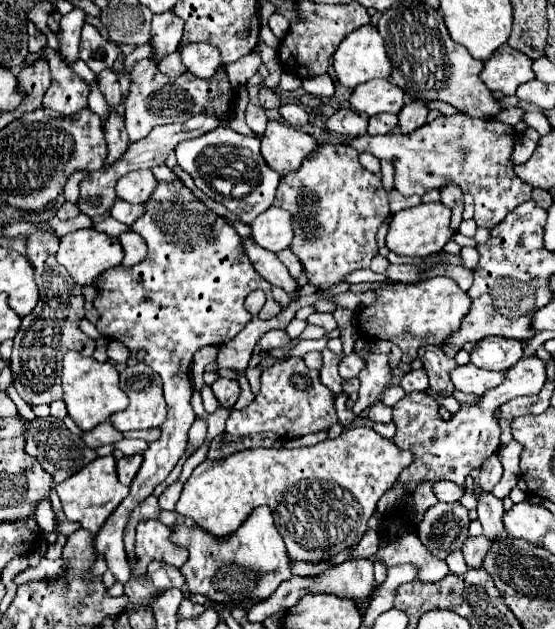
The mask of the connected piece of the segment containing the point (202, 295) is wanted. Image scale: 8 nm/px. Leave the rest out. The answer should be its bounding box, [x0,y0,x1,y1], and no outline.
[94,182,282,584]

